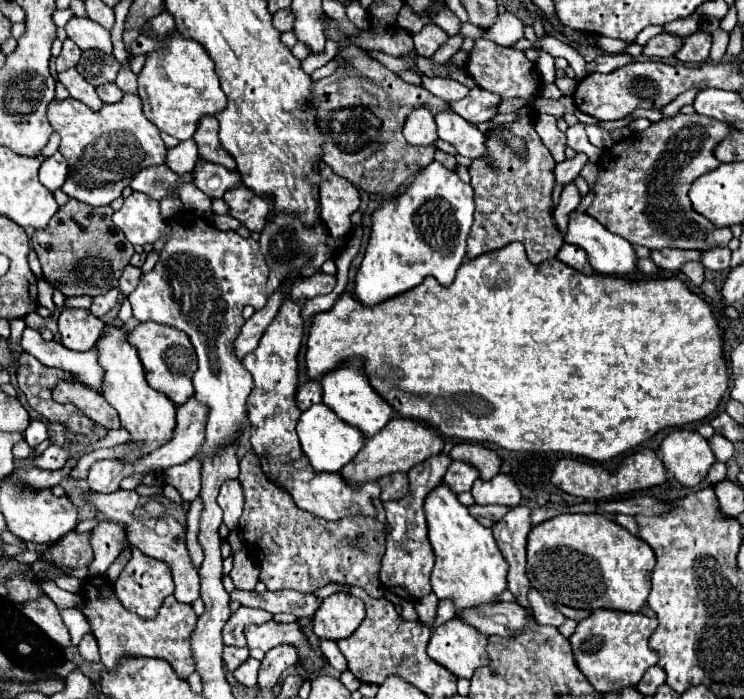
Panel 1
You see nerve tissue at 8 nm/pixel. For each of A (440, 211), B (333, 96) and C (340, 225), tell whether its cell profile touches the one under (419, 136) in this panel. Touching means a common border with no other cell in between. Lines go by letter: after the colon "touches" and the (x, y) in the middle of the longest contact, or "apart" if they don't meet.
A: apart
B: touches (404, 124)
C: apart

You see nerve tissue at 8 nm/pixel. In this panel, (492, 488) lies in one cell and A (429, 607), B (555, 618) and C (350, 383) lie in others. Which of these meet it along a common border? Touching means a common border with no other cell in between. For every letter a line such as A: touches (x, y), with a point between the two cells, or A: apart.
A: apart
B: apart
C: apart

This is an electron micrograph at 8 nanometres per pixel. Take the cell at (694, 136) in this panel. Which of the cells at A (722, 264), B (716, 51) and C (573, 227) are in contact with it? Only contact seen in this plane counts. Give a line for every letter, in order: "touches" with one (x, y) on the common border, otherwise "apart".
A: touches (714, 247)
B: apart
C: touches (607, 229)

